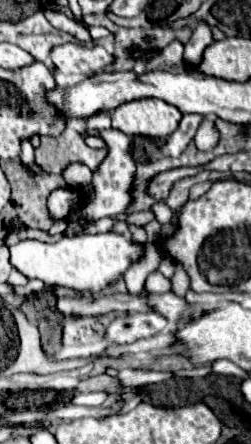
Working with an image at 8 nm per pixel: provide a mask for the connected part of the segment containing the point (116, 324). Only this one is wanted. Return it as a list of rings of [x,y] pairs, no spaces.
[[[142,312],[142,314],[124,314],[112,320],[106,328],[106,340],[110,344],[132,344],[142,338],[150,338],[162,332],[168,326],[166,318],[158,312]]]

